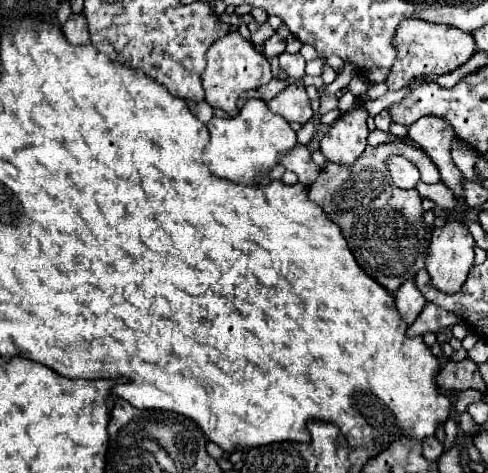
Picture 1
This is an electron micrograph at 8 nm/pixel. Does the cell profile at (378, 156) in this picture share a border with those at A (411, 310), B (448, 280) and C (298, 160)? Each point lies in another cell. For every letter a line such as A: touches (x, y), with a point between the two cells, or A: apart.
A: touches (403, 282)
B: touches (428, 248)
C: touches (315, 179)

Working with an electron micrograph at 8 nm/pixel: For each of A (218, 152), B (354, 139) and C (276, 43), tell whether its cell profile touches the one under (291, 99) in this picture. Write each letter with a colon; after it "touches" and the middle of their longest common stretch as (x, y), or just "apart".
A: touches (277, 114)
B: apart
C: apart

